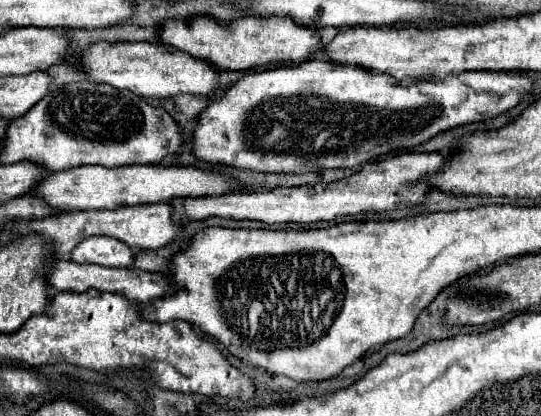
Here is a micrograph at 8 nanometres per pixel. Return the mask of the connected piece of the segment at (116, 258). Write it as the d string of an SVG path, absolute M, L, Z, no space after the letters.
M85 238L77 250L71 252L73 262L77 264L97 264L107 268L129 268L135 260L135 252L125 246L125 242L117 242L117 238Z

